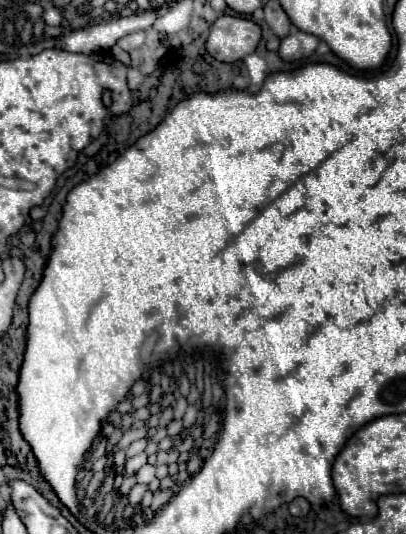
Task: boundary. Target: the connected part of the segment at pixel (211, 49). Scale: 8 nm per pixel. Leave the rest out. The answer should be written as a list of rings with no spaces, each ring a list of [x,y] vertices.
[[[219,16],[211,24],[207,38],[207,52],[219,62],[237,62],[247,54],[253,54],[261,40],[261,28],[237,16]]]

